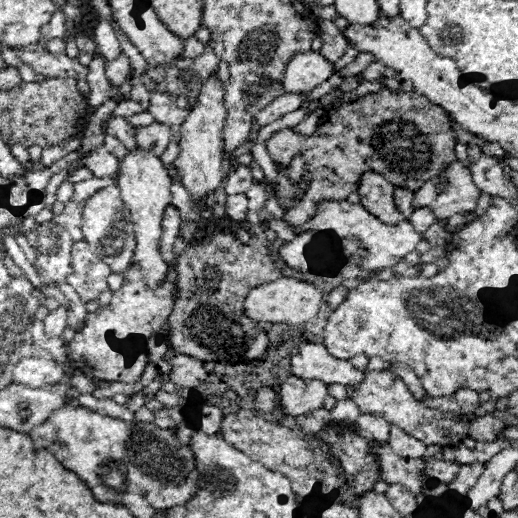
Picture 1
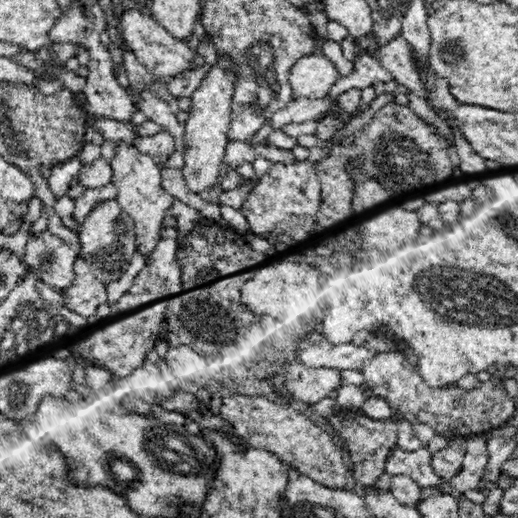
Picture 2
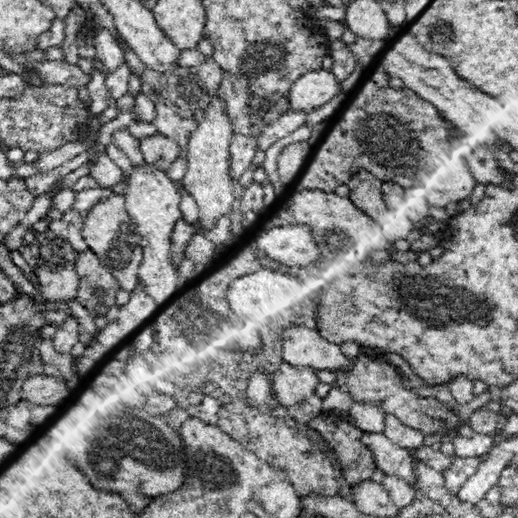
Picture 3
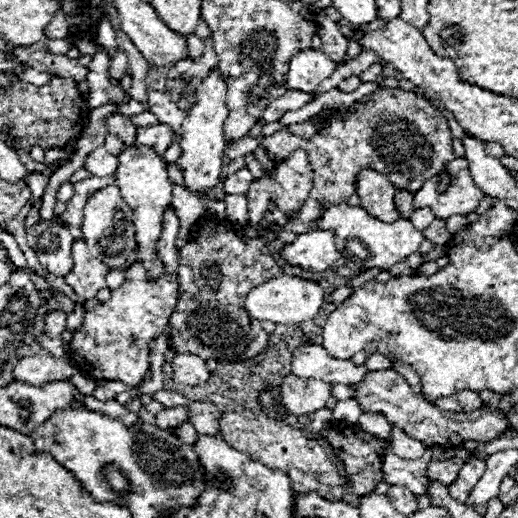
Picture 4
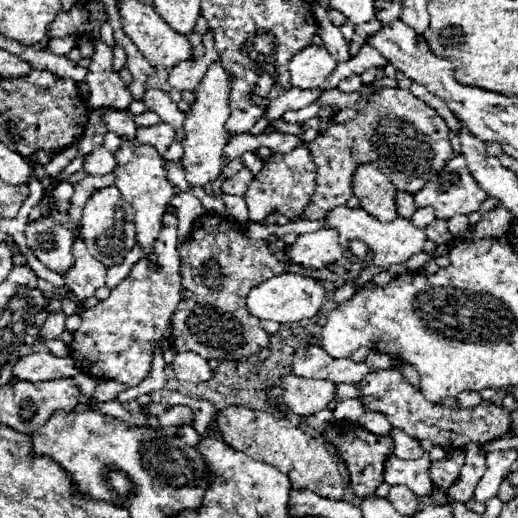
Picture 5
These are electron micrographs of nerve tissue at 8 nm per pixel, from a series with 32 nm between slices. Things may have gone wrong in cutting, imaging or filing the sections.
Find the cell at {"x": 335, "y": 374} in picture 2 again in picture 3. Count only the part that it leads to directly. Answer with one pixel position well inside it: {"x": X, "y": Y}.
{"x": 290, "y": 386}

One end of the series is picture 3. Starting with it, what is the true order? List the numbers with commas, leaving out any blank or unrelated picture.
3, 1, 4, 5, 2

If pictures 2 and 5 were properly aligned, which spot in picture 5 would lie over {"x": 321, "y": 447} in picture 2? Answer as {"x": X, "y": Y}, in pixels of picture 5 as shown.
{"x": 320, "y": 459}

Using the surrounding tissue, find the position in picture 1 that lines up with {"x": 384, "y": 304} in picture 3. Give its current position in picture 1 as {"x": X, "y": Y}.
{"x": 392, "y": 318}

